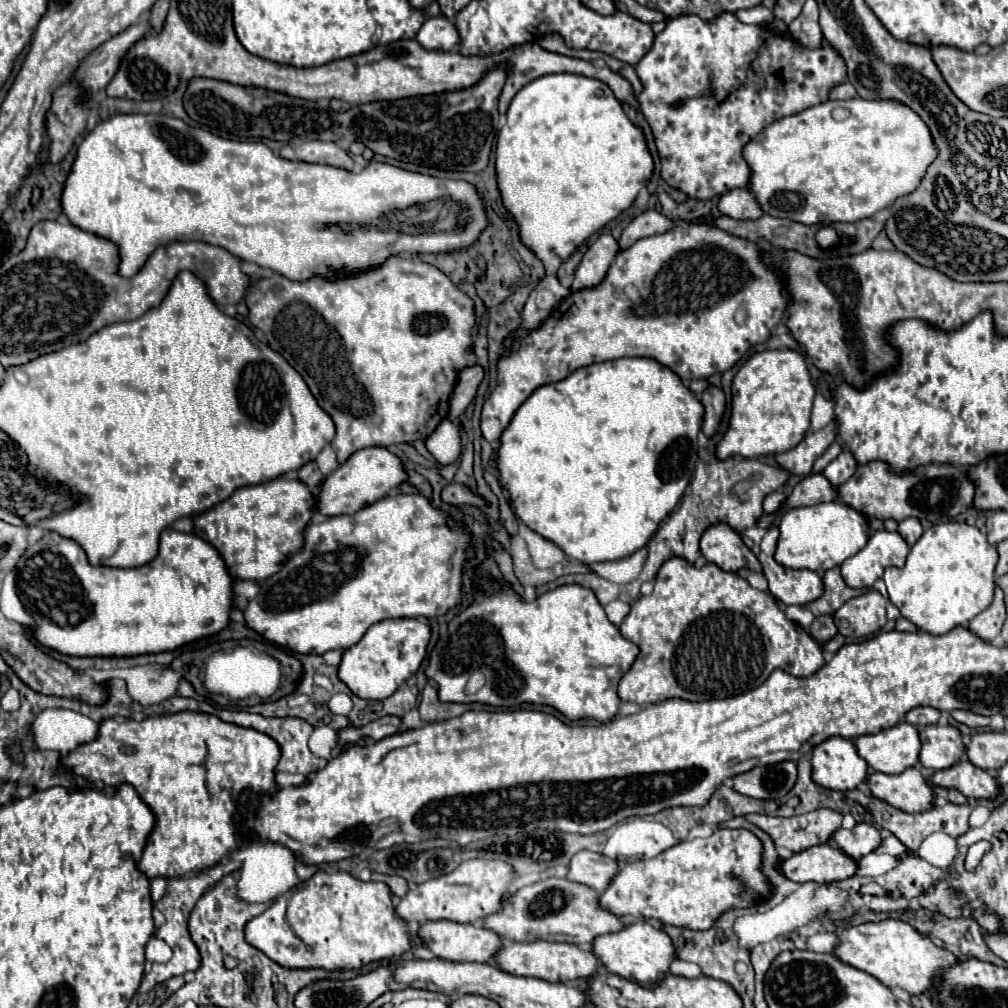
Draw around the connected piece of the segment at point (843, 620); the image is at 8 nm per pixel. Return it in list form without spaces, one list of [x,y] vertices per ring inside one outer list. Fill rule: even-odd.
[[[867,591],[843,603],[835,613],[835,625],[845,637],[865,637],[879,631],[885,619],[887,599],[879,591]]]

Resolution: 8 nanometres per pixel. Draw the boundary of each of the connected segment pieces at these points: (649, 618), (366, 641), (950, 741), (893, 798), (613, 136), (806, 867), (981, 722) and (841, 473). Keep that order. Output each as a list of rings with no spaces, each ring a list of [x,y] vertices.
[[[671,557],[661,565],[653,593],[631,603],[631,611],[619,631],[641,649],[617,685],[619,699],[637,705],[653,705],[675,697],[685,701],[727,699],[759,687],[773,669],[785,669],[795,677],[809,677],[825,665],[821,645],[801,631],[797,623],[789,621],[769,593],[753,589],[739,575],[721,571],[713,563],[695,567],[681,557]]]
[[[385,619],[367,629],[363,639],[343,651],[339,665],[339,679],[363,699],[385,699],[399,685],[403,685],[419,669],[427,643],[431,639],[431,629],[427,623],[417,619]]]
[[[927,725],[919,729],[921,753],[919,761],[927,769],[945,769],[959,761],[963,755],[961,733],[951,725]]]
[[[915,767],[895,775],[873,771],[867,775],[865,785],[873,797],[907,813],[925,811],[925,807],[931,807],[933,803],[931,787]]]
[[[561,73],[561,75],[543,75],[531,83],[527,83],[511,101],[509,109],[507,109],[507,123],[505,127],[499,131],[497,135],[497,147],[495,147],[495,173],[497,173],[497,187],[499,187],[499,193],[501,193],[501,201],[503,201],[503,207],[515,217],[517,225],[519,225],[519,237],[521,237],[521,243],[525,243],[535,255],[537,259],[543,261],[545,265],[545,271],[547,271],[547,277],[545,277],[545,283],[539,283],[527,305],[525,305],[525,311],[523,311],[523,329],[529,329],[529,327],[537,327],[537,323],[541,323],[553,309],[553,305],[557,305],[561,299],[565,299],[565,295],[569,295],[571,291],[565,289],[561,283],[557,283],[557,269],[559,265],[583,243],[587,241],[597,229],[601,229],[603,225],[607,225],[609,221],[613,221],[615,217],[619,217],[627,207],[631,207],[631,203],[635,201],[639,189],[649,181],[651,173],[653,173],[653,159],[647,151],[647,145],[645,145],[645,137],[641,133],[639,127],[635,127],[623,113],[623,107],[621,103],[615,99],[613,91],[609,91],[609,87],[605,87],[605,83],[597,81],[597,79],[589,79],[589,77],[583,77],[583,75],[569,75],[569,73]]]
[[[821,843],[779,861],[777,869],[795,883],[841,881],[855,873],[857,863],[833,843]]]
[[[951,711],[951,717],[957,721],[957,723],[963,723],[967,727],[987,727],[989,725],[989,717],[983,717],[983,715],[977,715],[973,711]]]
[[[841,451],[839,457],[833,459],[833,461],[825,467],[823,475],[825,475],[835,487],[839,487],[839,485],[847,483],[847,481],[853,477],[855,471],[857,471],[857,463],[855,463],[855,459],[853,459],[847,451]]]

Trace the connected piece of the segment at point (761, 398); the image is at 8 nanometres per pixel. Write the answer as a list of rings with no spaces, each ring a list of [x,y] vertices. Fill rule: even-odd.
[[[777,349],[777,351],[761,351],[751,355],[741,365],[741,369],[733,379],[729,427],[723,439],[715,445],[715,457],[721,461],[735,455],[741,455],[745,459],[755,459],[759,455],[777,455],[781,451],[789,451],[789,447],[795,447],[809,429],[813,397],[815,397],[815,389],[801,353],[791,349]]]

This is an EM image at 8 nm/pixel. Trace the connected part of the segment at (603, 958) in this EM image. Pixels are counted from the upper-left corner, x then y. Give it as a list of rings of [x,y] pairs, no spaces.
[[[635,921],[621,931],[597,937],[593,941],[593,955],[609,973],[615,973],[629,981],[637,981],[645,987],[655,987],[667,975],[669,963],[675,959],[675,949],[671,945],[671,939],[663,931],[655,929],[647,921]]]

